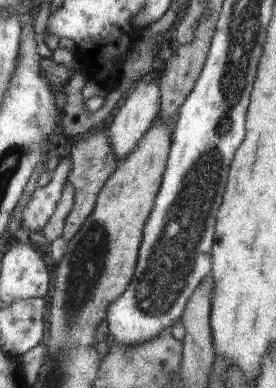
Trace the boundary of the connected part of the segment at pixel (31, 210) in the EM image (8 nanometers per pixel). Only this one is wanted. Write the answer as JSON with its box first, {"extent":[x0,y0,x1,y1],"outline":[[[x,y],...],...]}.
{"extent":[20,157,71,234],"outline":[[[70,157],[60,160],[51,172],[50,182],[44,187],[37,187],[31,194],[30,200],[21,212],[20,226],[23,230],[33,234],[42,233],[61,198],[63,184],[68,180],[71,165]]]}

